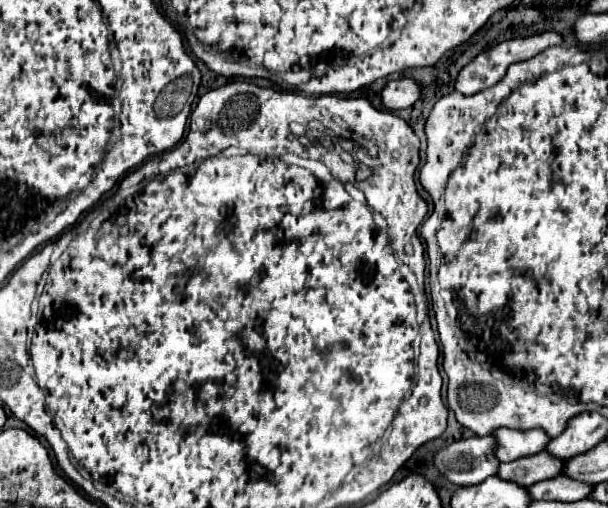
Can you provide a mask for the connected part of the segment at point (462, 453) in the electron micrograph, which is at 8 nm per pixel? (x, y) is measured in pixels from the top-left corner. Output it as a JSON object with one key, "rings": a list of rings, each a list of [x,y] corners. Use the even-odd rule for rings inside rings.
{"rings":[[[471,436],[471,438],[463,438],[457,440],[445,448],[441,448],[435,456],[433,456],[433,466],[437,468],[439,474],[443,474],[449,482],[453,482],[455,486],[467,486],[467,484],[479,484],[481,480],[485,480],[487,476],[495,476],[497,468],[499,468],[499,460],[493,456],[493,448],[495,448],[495,440],[491,440],[491,436]]]}

